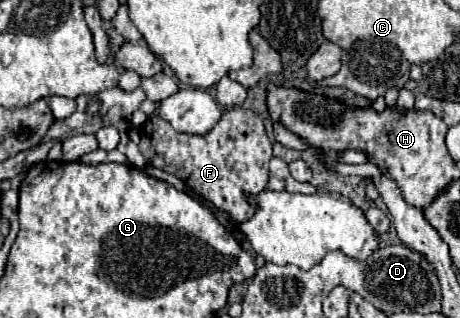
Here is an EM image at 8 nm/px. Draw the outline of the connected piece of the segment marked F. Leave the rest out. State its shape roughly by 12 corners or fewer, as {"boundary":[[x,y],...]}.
{"boundary":[[250,109],[206,135],[158,115],[140,153],[238,223],[268,183],[272,143]]}

